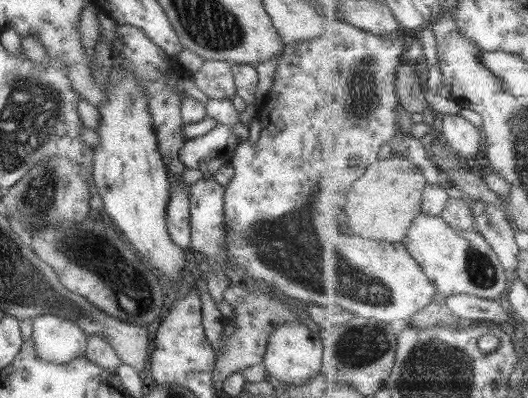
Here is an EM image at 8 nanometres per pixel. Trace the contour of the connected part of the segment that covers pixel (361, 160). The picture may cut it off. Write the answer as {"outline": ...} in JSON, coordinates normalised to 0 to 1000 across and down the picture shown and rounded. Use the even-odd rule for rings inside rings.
{"outline":[[[629,48],[617,58],[616,73],[604,93],[587,103],[555,108],[536,121],[536,136],[528,146],[513,216],[500,254],[485,276],[485,296],[492,309],[491,344],[483,359],[473,359],[464,349],[445,372],[436,407],[441,422],[441,445],[424,470],[420,490],[426,588],[420,623],[428,636],[432,661],[441,661],[445,671],[460,676],[460,686],[472,691],[475,701],[483,701],[485,709],[494,706],[498,716],[511,721],[517,739],[561,766],[642,766],[669,791],[744,812],[744,807],[759,807],[759,802],[775,809],[784,786],[820,759],[824,736],[831,736],[828,719],[816,711],[814,696],[797,676],[797,666],[778,641],[769,616],[763,616],[763,608],[710,606],[710,601],[688,601],[688,595],[672,595],[672,590],[650,590],[642,575],[642,535],[653,520],[661,475],[691,435],[691,425],[714,405],[718,374],[729,359],[737,359],[752,334],[756,289],[748,274],[756,269],[756,244],[748,234],[748,178],[759,161],[771,158],[763,131],[778,106],[758,80],[744,90],[714,90],[653,53],[634,48],[634,58],[631,58]]]}

